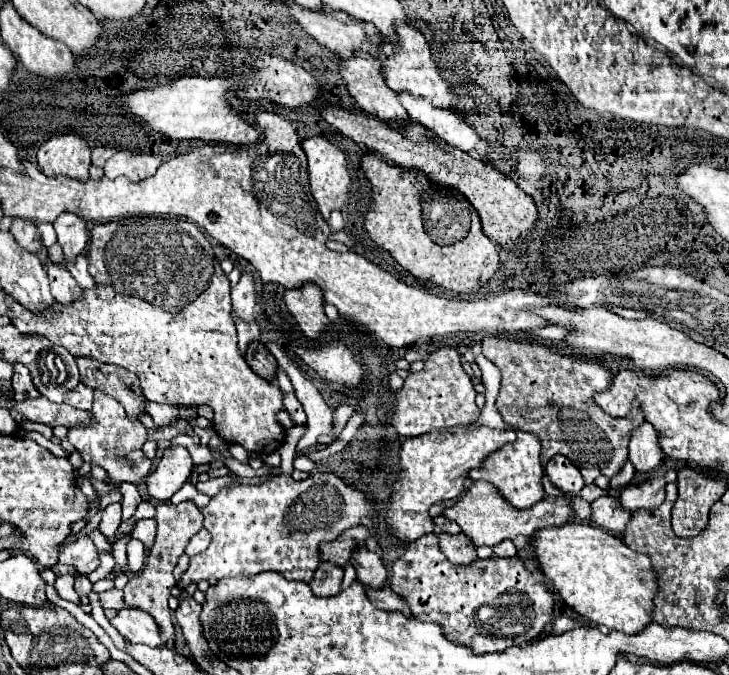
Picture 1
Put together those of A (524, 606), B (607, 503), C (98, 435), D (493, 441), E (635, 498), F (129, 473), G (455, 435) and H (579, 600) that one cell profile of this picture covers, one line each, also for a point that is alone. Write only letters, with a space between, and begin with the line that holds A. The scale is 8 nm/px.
A
B
C F
D G
E
H

